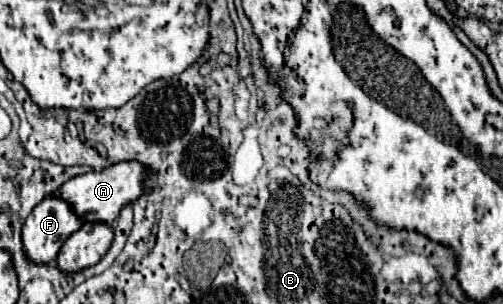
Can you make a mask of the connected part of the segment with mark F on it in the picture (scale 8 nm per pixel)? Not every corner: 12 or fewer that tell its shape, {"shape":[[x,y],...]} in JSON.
{"shape":[[48,195],[22,227],[26,255],[56,259],[84,221]]}

